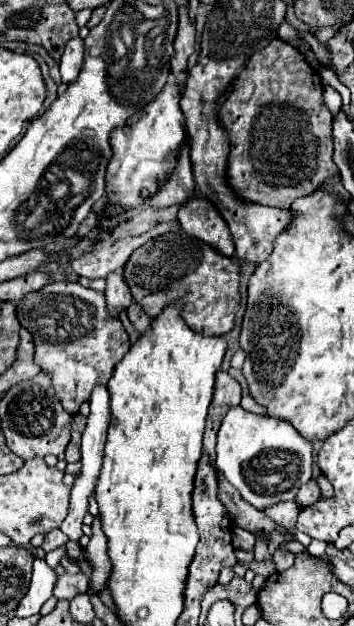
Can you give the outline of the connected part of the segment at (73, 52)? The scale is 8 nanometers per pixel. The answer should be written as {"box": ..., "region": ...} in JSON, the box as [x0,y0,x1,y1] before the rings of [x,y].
{"box":[59,36,83,84],"region":[[[77,36],[73,40],[69,40],[69,44],[65,44],[65,52],[59,60],[59,70],[61,70],[61,80],[65,84],[73,82],[79,76],[81,64],[83,64],[83,40]]]}

